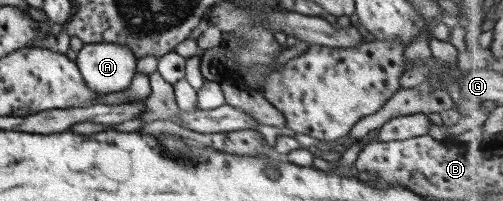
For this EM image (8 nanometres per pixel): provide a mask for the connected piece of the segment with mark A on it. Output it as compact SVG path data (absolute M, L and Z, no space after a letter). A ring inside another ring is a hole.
M97 43L83 45L73 61L75 68L79 69L85 88L98 95L119 92L129 87L135 72L135 58L133 52L117 43Z

